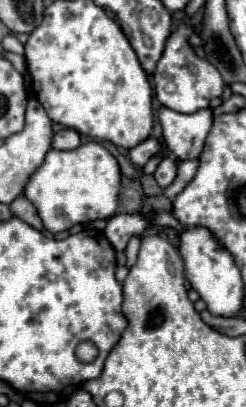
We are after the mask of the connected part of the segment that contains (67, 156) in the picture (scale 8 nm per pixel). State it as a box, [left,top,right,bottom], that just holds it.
[24,143,120,233]

